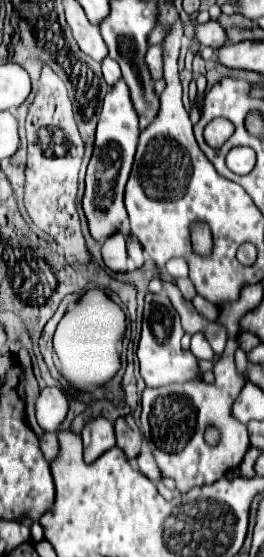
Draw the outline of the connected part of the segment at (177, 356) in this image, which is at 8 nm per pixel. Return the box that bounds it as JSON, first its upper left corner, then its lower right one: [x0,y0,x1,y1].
[138,292,202,388]

